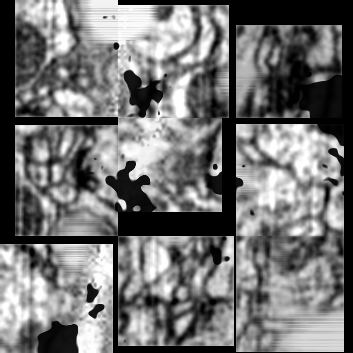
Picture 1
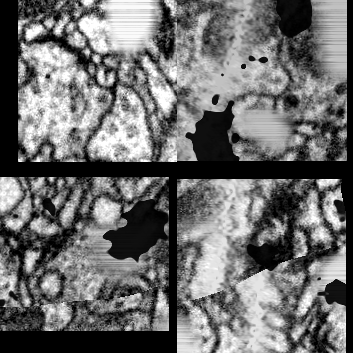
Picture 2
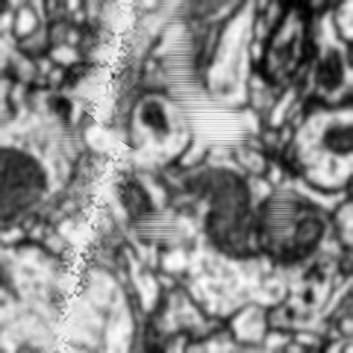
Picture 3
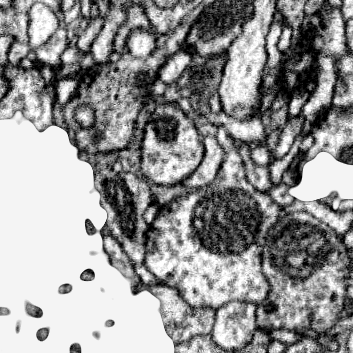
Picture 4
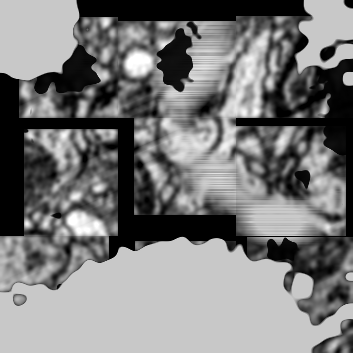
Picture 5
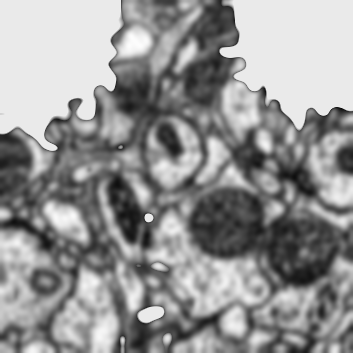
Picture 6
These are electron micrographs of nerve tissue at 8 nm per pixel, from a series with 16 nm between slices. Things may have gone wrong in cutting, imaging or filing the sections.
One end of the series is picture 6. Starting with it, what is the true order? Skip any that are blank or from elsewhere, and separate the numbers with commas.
6, 3, 5, 2, 4, 1

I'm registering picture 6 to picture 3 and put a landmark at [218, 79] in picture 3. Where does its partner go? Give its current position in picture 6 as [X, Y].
[231, 98]

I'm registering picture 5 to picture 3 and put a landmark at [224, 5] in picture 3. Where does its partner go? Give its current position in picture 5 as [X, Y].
[237, 40]

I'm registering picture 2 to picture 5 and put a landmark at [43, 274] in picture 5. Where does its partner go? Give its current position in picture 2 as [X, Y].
[88, 114]

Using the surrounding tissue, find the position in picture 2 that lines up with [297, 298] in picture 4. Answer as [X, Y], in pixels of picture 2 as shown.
[317, 91]

